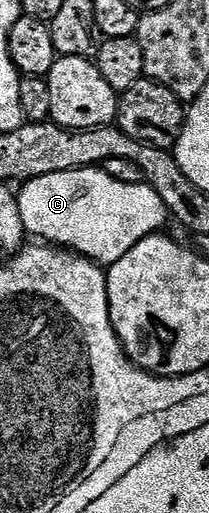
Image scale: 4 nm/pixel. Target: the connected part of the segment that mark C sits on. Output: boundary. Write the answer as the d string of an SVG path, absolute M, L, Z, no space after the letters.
M97 166L76 168L73 171L37 176L26 181L20 187L21 192L19 190L17 194L17 205L24 231L46 243L78 252L103 266L114 264L119 258L123 258L131 247L158 229L156 227L159 222L156 216L166 215L167 209L160 194L147 182L123 182L105 171L107 170Z

